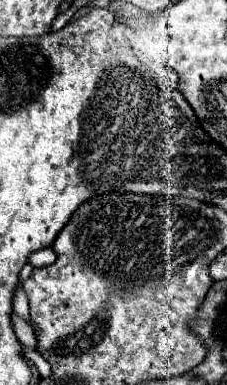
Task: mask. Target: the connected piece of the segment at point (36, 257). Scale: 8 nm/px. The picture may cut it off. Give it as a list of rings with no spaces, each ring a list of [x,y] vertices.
[[[43,248],[43,250],[29,256],[29,264],[33,264],[33,266],[49,266],[55,260],[57,260],[57,256],[55,256],[55,252],[51,248]]]

